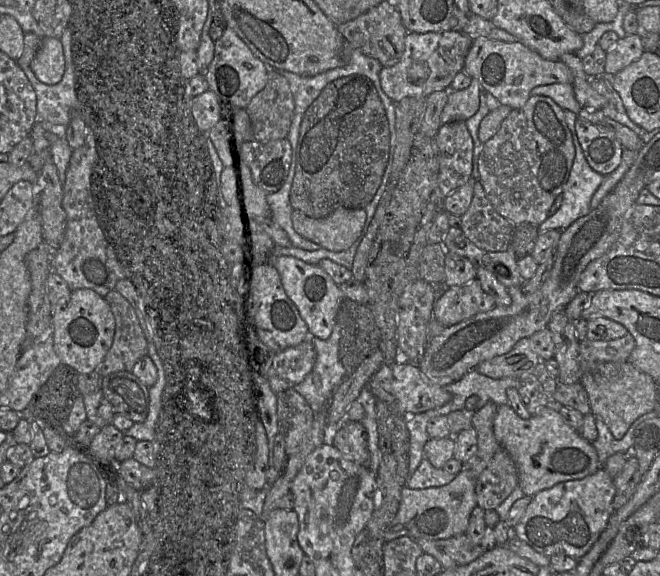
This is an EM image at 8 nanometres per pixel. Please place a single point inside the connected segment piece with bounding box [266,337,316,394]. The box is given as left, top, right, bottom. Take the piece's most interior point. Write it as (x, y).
(290, 366)

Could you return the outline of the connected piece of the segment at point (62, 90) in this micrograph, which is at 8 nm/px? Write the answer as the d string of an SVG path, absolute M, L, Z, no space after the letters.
M69 28L65 29L59 40L64 55L64 74L59 83L55 85L43 84L38 81L31 68L22 70L36 95L37 121L48 128L50 135L53 135L53 132L63 132L68 126L72 114L77 112Z

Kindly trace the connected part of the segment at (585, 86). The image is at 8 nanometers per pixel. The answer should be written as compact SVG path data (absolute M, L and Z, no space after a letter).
M565 53L559 60L566 64L573 73L572 87L581 107L588 110L601 110L606 105L606 98L592 88L581 59L575 53Z

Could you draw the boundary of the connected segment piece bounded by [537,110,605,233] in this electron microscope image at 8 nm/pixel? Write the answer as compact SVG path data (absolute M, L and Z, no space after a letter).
M564 110L564 114L575 146L575 158L562 191L561 206L537 226L539 233L551 229L563 231L574 221L587 215L592 210L591 199L605 178L594 171L585 158L576 132L577 114L570 110Z

